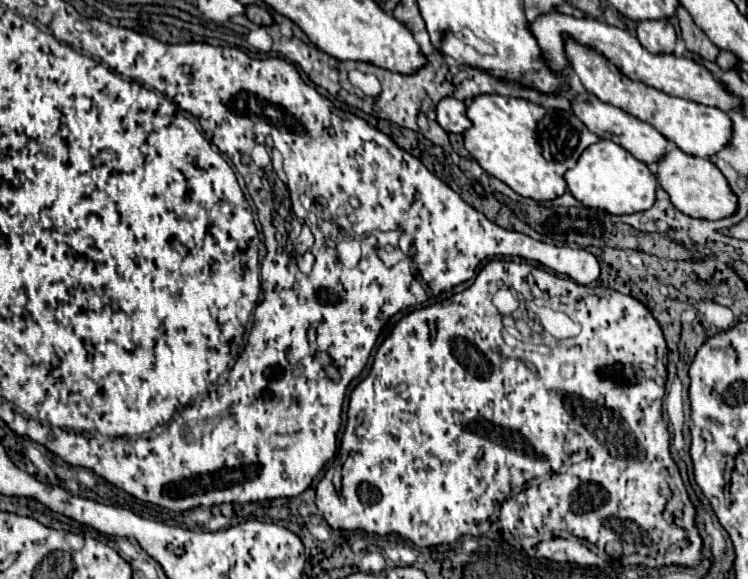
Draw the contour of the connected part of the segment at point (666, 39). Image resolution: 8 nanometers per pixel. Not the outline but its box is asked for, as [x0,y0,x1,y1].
[638,19,676,53]

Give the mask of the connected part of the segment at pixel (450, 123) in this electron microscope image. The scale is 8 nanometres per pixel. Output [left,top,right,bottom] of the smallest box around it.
[436,97,472,133]

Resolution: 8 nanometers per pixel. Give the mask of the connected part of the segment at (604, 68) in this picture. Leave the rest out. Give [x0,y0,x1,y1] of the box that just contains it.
[562,35,732,157]

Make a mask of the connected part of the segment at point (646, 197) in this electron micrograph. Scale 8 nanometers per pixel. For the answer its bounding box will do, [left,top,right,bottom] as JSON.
[564,139,658,215]

